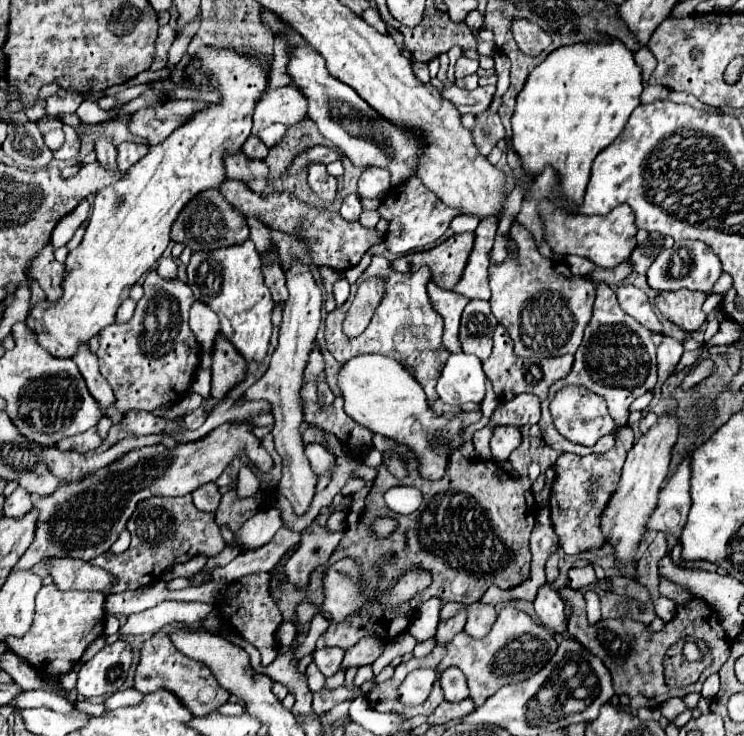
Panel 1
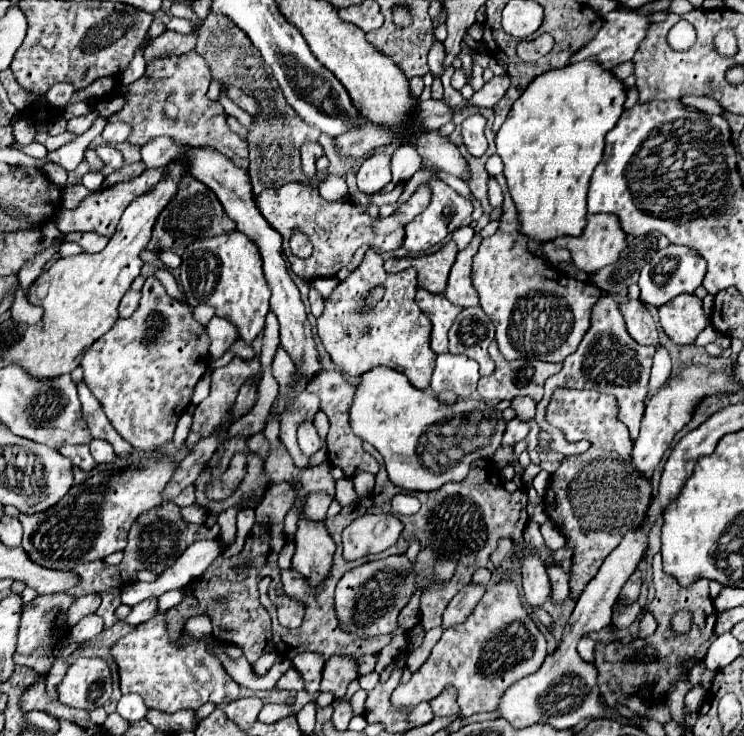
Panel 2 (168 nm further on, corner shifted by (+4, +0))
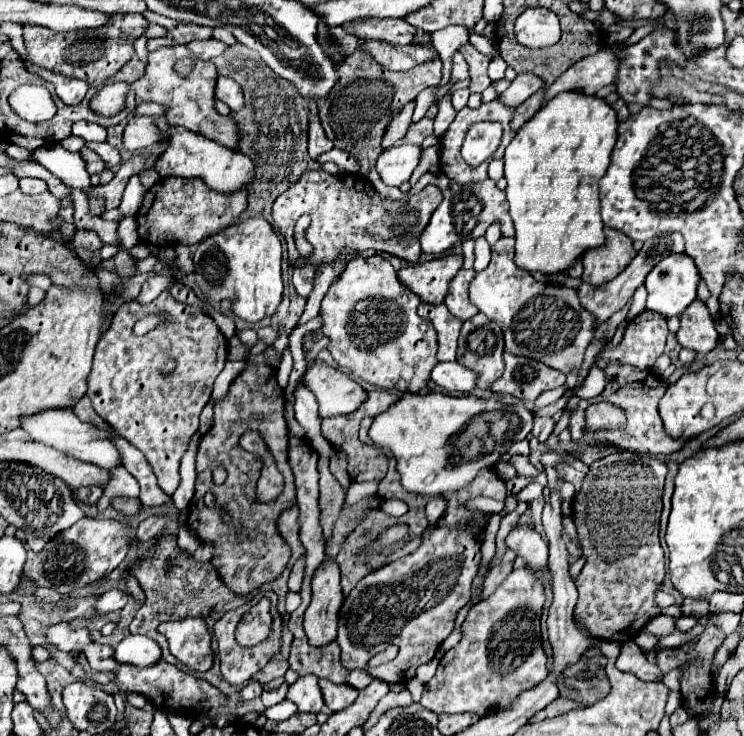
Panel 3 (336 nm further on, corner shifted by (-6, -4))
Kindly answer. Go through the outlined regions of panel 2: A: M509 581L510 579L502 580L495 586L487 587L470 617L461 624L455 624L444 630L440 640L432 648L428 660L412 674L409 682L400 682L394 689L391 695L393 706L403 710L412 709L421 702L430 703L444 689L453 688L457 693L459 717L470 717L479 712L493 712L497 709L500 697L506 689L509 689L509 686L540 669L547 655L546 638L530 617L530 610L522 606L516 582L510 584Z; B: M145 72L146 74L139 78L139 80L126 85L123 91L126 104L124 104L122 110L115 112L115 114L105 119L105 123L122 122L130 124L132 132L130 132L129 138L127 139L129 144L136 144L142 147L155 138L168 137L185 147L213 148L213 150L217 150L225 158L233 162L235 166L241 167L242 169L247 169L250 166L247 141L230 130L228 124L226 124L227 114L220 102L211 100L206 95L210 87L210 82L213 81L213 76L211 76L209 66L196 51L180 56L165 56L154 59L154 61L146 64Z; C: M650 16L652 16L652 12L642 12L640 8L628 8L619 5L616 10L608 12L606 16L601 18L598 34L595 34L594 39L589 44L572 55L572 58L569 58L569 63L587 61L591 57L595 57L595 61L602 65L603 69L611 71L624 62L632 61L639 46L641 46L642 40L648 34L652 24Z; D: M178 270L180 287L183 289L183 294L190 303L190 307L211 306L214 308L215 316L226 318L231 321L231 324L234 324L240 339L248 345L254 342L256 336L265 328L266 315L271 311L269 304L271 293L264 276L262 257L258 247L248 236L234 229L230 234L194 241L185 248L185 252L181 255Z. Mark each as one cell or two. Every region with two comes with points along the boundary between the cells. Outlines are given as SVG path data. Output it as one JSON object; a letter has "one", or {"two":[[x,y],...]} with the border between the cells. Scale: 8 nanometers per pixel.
{"A":"one","B":"one","C":"one","D":"one"}

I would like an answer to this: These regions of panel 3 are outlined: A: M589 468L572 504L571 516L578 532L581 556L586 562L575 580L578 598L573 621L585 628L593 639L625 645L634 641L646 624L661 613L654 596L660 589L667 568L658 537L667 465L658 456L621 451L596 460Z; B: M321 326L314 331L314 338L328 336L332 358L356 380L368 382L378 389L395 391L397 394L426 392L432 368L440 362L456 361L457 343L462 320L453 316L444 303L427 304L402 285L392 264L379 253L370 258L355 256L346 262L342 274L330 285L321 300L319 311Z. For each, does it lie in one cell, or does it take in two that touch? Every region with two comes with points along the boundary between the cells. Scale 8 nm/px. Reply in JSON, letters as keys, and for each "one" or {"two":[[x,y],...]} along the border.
{"A":"one","B":{"two":[[421,301],[416,311],[431,324],[435,331],[436,357],[439,360]]}}

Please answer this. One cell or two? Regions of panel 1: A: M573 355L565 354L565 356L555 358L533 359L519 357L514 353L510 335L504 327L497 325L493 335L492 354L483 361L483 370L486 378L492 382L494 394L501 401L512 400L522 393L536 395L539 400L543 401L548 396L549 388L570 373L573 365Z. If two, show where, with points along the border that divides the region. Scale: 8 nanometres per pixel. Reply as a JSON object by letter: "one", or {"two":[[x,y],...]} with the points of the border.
{"A":"one"}

